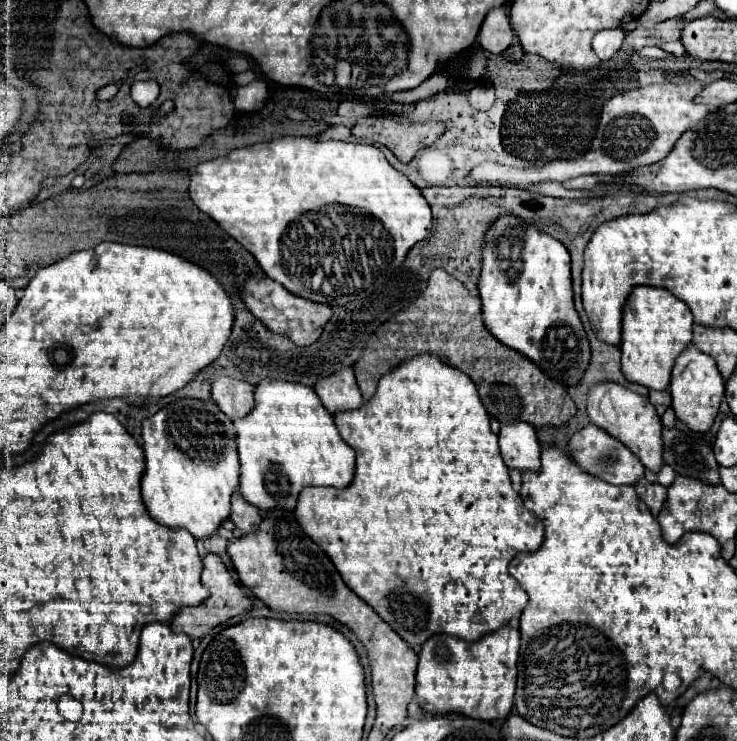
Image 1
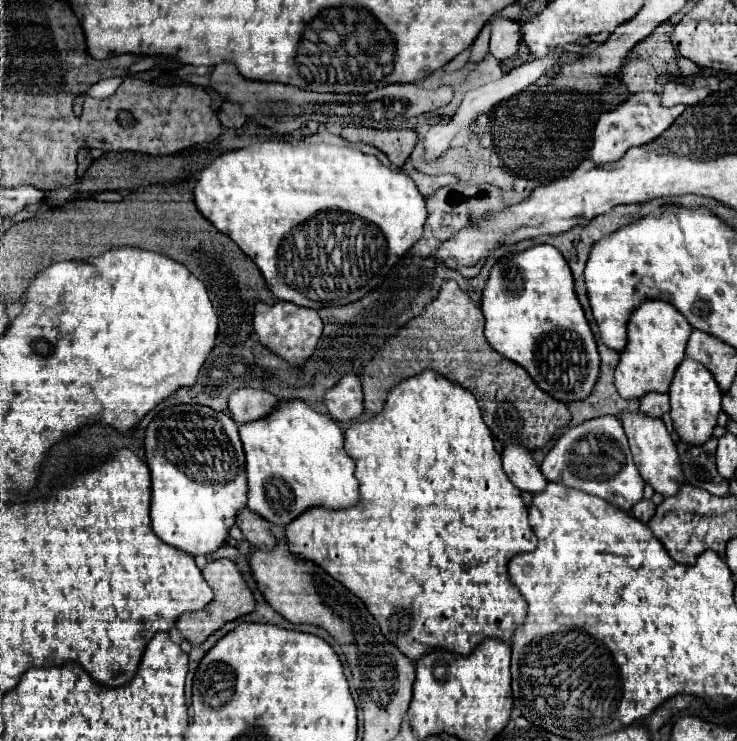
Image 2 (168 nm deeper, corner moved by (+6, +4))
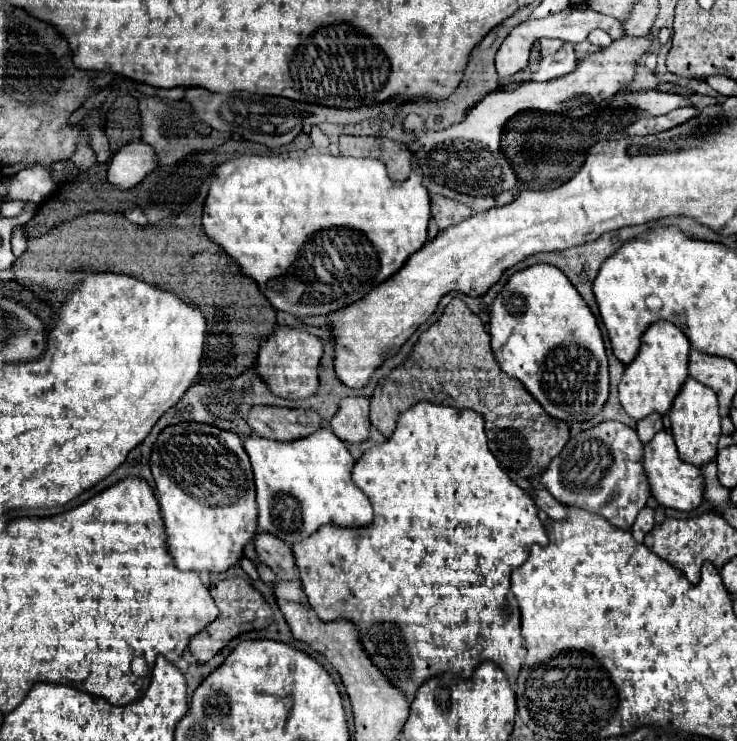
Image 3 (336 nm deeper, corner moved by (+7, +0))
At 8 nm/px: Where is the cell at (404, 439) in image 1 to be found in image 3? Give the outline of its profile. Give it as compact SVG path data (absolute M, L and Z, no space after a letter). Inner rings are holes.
M427 401L413 405L405 413L401 413L399 423L395 433L381 445L375 445L369 449L355 465L353 469L353 483L369 497L375 519L371 527L363 529L347 529L347 527L335 527L335 525L323 525L319 531L315 531L311 537L305 541L299 541L293 545L293 553L297 559L297 569L301 575L301 585L303 591L309 599L309 605L315 609L321 621L355 621L355 629L359 629L359 639L363 641L363 649L367 649L367 655L391 677L391 685L399 685L407 697L413 699L417 693L419 685L427 681L429 677L435 677L439 673L457 673L463 679L471 679L473 671L481 665L481 661L491 661L497 667L501 667L511 683L517 681L519 669L523 667L523 657L525 657L525 647L523 647L523 637L521 637L521 615L519 615L519 605L517 599L511 599L511 571L517 569L519 565L525 563L529 555L529 547L539 543L547 545L547 531L543 523L537 517L537 505L533 499L519 489L511 477L499 467L497 459L489 451L487 445L487 435L483 429L483 417L475 411L469 409L453 409L445 405L431 405Z

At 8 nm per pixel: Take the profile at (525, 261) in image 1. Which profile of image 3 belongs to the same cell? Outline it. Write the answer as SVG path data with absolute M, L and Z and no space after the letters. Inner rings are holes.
M533 265L525 271L515 273L499 297L491 307L491 349L499 367L515 377L529 393L533 393L535 401L555 419L567 423L583 423L593 419L609 397L609 371L607 371L607 355L601 329L591 309L579 297L577 289L567 281L565 273L553 265Z

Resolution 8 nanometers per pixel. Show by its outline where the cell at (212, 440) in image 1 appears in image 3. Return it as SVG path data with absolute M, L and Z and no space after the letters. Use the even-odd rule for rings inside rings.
M179 423L163 429L153 453L151 473L157 485L161 517L165 521L169 551L181 571L225 573L243 557L243 549L257 533L255 483L243 441L231 433L205 423Z

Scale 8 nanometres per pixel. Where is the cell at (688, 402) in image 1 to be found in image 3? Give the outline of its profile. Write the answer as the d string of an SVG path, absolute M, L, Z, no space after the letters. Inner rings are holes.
M687 379L681 387L679 395L673 401L673 407L669 411L671 417L671 429L673 439L677 445L679 459L691 465L705 465L707 461L713 461L717 457L717 441L721 437L721 417L717 409L717 397L715 391L701 385L695 379Z

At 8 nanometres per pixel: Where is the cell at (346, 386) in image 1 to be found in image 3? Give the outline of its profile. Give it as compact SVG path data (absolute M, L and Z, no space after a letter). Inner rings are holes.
M347 397L341 401L337 415L329 421L339 439L347 443L363 443L369 439L369 399Z

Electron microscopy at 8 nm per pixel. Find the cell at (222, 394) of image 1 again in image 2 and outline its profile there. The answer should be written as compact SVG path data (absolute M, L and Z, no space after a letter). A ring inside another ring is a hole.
M236 389L228 395L228 411L236 423L246 423L252 419L266 417L276 405L276 397L264 389Z

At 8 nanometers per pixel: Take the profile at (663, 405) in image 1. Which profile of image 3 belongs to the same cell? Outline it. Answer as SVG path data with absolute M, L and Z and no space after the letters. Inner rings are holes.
M653 413L651 417L645 417L637 423L637 435L639 435L641 443L647 443L661 429L663 429L663 421L661 421L661 415L657 415L657 413Z

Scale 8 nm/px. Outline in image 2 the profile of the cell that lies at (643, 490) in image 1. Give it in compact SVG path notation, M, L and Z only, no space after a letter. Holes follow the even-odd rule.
M642 499L642 501L638 501L638 503L632 507L632 515L634 515L636 519L640 519L642 523L648 523L650 517L654 515L654 509L656 509L656 505L654 505L650 499Z

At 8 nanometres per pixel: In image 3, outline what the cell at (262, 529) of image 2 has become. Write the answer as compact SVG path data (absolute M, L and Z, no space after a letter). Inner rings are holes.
M257 533L253 543L255 543L255 549L257 549L259 561L265 563L267 567L271 567L271 571L279 579L285 579L285 581L299 579L295 555L293 555L293 551L287 543L279 541L277 537L267 535L267 533Z

